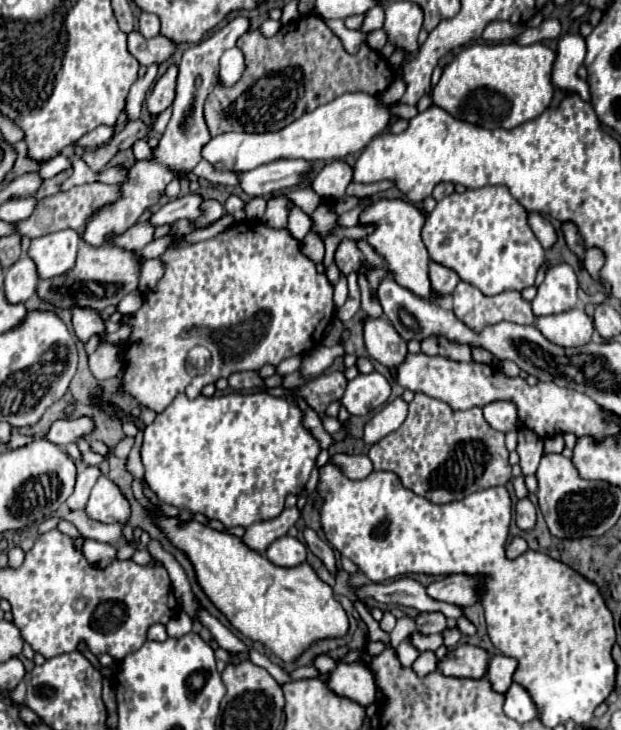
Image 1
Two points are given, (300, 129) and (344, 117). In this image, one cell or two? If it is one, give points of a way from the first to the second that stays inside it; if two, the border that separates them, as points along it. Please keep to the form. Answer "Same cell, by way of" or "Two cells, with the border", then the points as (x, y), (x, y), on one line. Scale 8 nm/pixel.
Same cell, by way of (323, 125)

